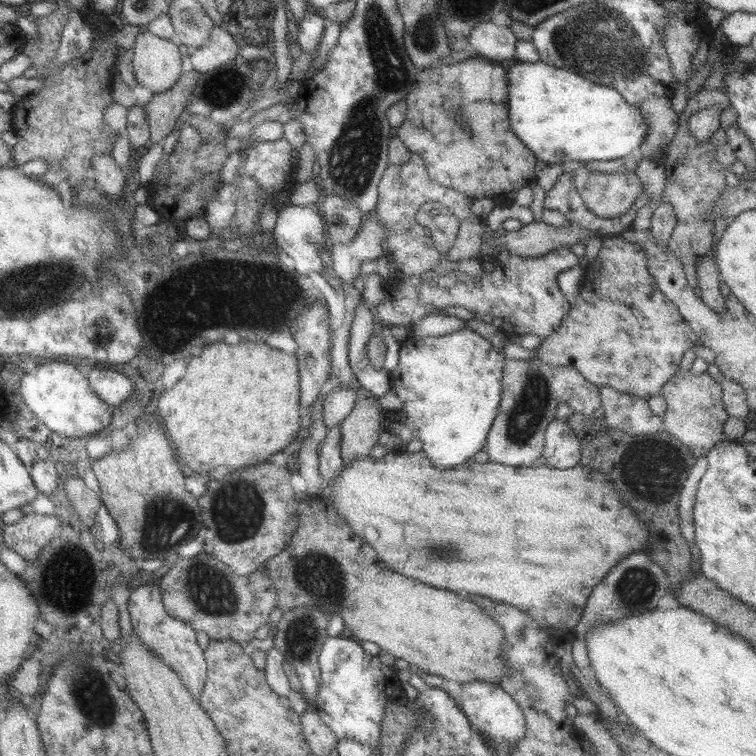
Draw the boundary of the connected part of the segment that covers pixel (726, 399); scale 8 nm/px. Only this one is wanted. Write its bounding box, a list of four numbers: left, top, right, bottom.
[706,363,751,418]

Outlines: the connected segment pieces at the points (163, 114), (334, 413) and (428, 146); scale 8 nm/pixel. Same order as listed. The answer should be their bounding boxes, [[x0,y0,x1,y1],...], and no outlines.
[[143,71,199,144],[321,386,358,429],[394,58,540,199]]

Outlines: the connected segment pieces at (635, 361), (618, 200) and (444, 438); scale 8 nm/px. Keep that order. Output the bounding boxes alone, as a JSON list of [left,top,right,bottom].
[[532,236,695,399],[567,163,642,218],[389,327,504,470]]

